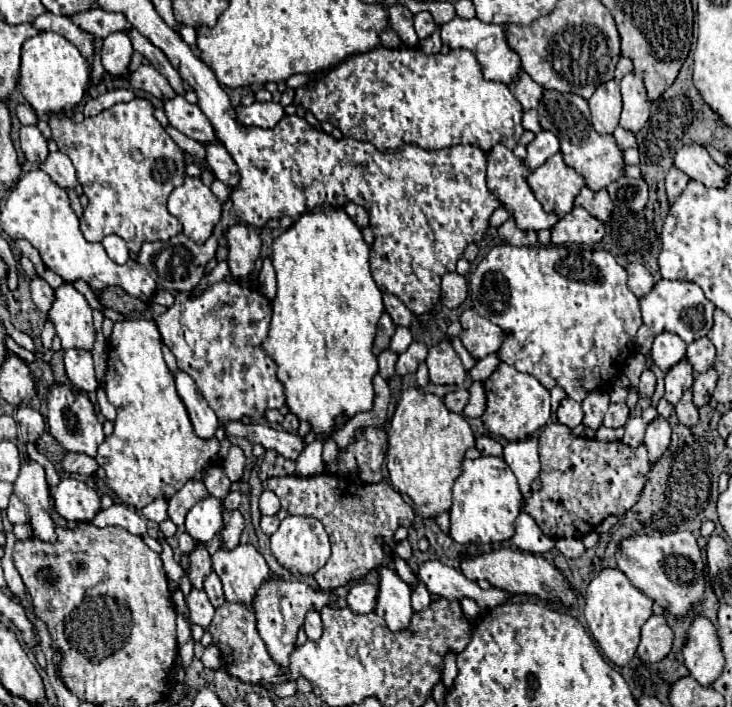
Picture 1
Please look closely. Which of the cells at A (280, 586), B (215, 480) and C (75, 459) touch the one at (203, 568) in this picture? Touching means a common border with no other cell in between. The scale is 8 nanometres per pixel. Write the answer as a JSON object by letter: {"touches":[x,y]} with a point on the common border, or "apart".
{"A":"apart","B":"apart","C":"apart"}

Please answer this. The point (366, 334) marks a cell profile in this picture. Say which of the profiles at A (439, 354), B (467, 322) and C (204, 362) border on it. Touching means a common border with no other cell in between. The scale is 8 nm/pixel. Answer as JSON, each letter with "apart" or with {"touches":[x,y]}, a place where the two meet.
{"A":"apart","B":"apart","C":{"touches":[271,357]}}

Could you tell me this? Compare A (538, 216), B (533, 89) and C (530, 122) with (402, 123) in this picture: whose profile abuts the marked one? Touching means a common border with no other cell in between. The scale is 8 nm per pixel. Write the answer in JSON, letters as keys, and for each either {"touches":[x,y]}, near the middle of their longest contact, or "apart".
{"A":{"touches":[500,143]},"B":{"touches":[516,99]},"C":{"touches":[520,121]}}

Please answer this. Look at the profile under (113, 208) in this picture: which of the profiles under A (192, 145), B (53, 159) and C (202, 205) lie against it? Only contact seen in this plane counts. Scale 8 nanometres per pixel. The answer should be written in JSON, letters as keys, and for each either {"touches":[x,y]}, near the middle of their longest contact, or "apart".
{"A":{"touches":[174,141]},"B":{"touches":[72,165]},"C":{"touches":[168,208]}}

